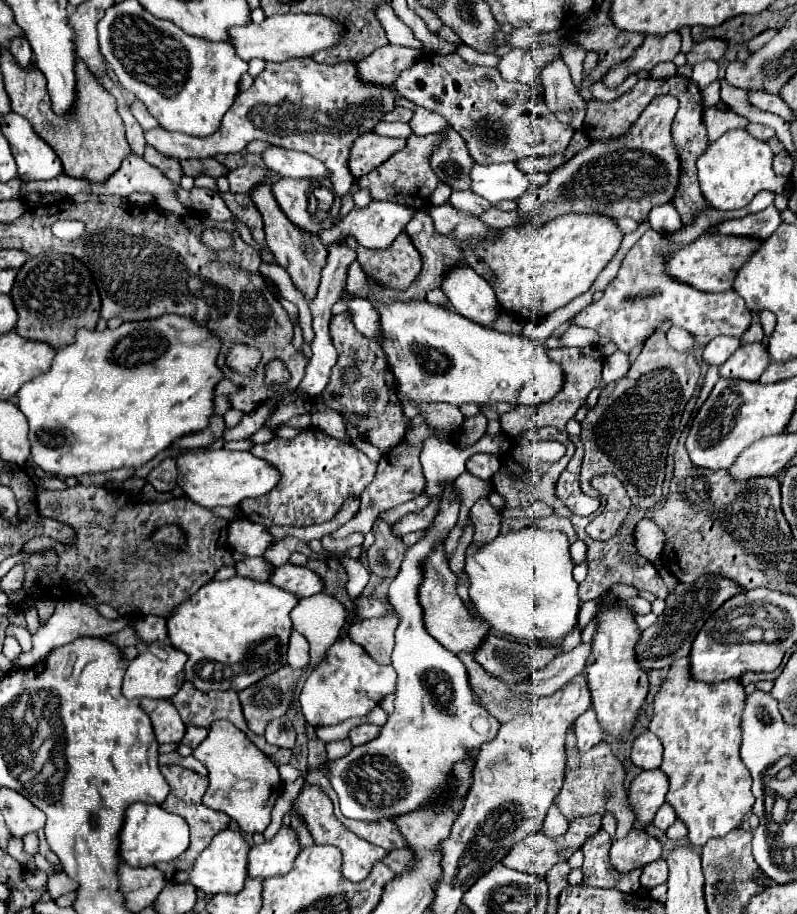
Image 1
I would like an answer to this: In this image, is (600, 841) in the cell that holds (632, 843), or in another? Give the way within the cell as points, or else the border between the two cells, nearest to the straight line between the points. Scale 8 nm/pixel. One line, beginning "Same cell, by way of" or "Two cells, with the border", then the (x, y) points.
Two cells, with the border (613, 838), (612, 846), (610, 849), (610, 861), (612, 867), (615, 868), (616, 871), (624, 873), (634, 871), (634, 869), (637, 868), (642, 869)

